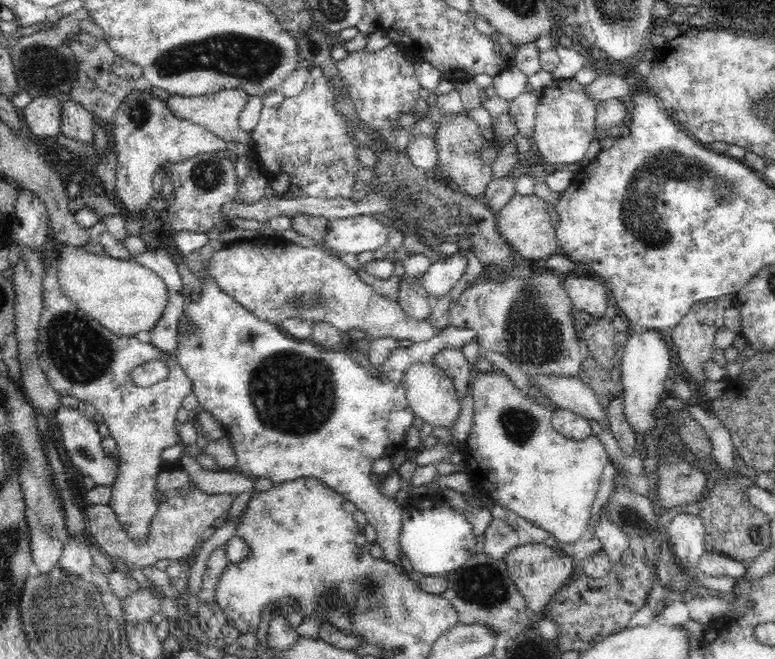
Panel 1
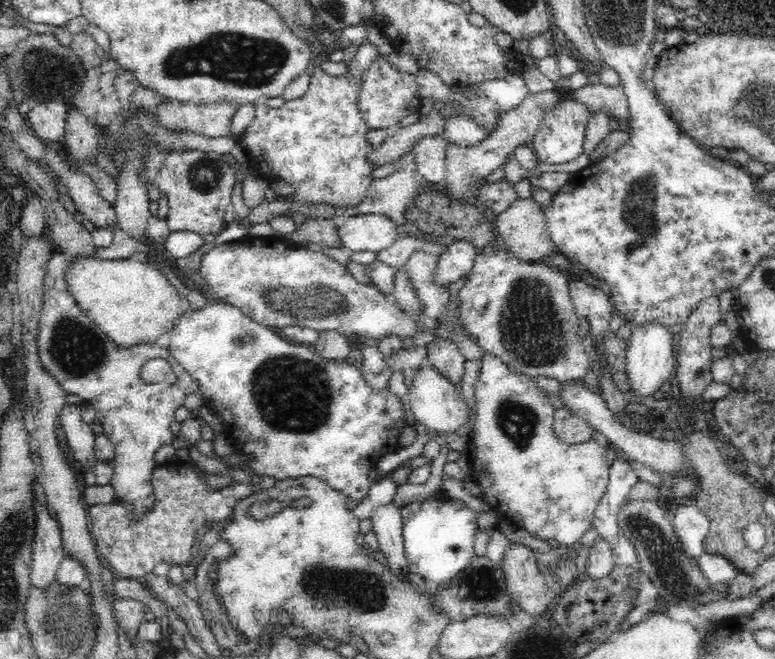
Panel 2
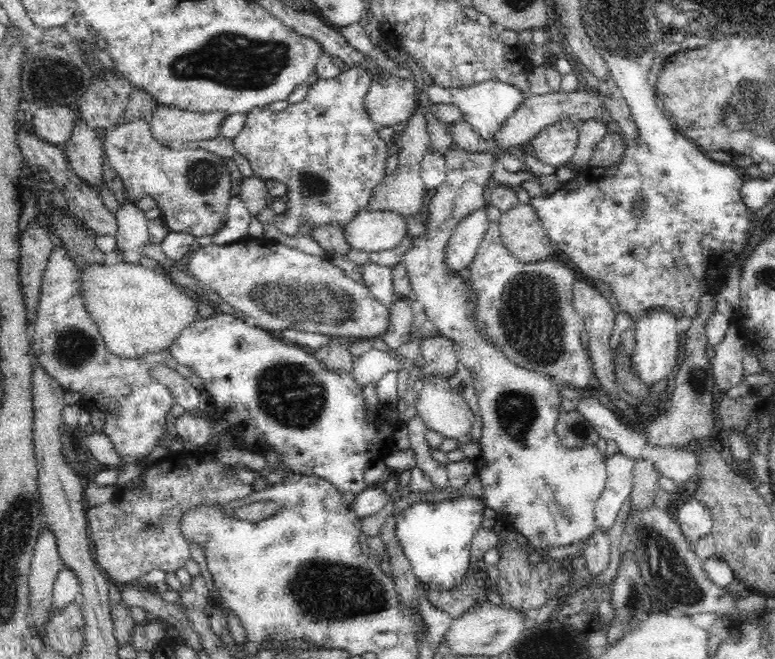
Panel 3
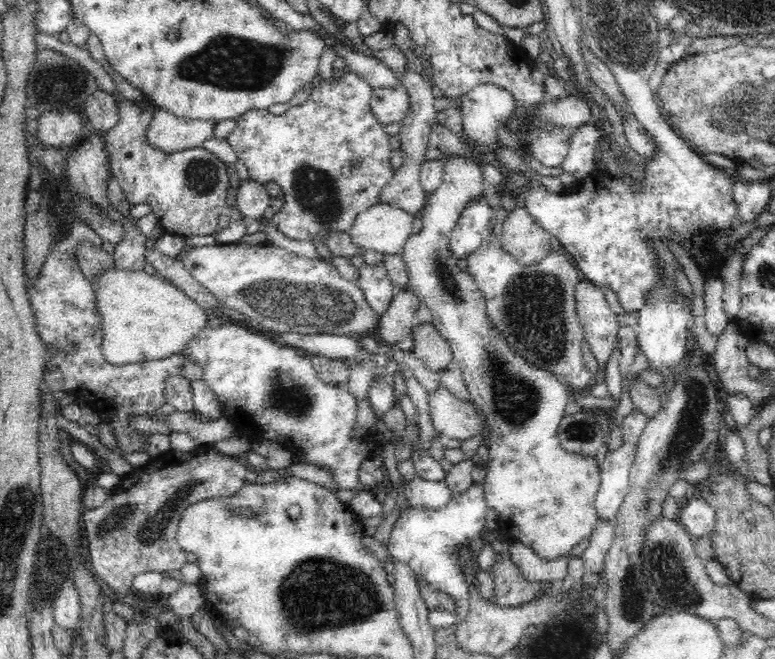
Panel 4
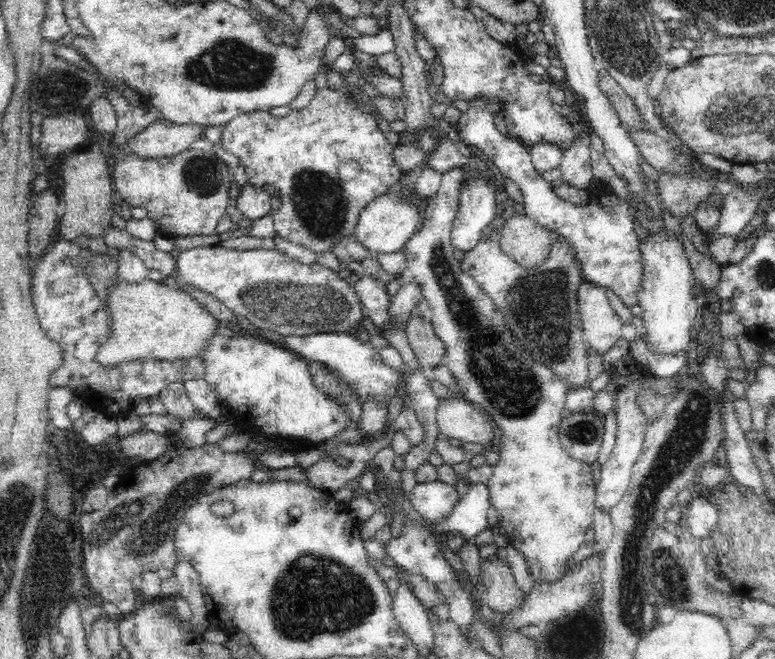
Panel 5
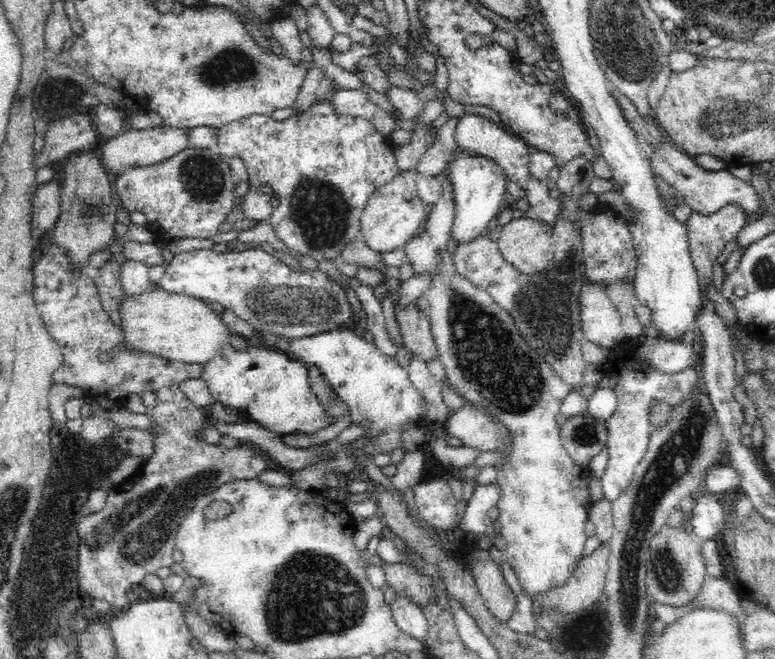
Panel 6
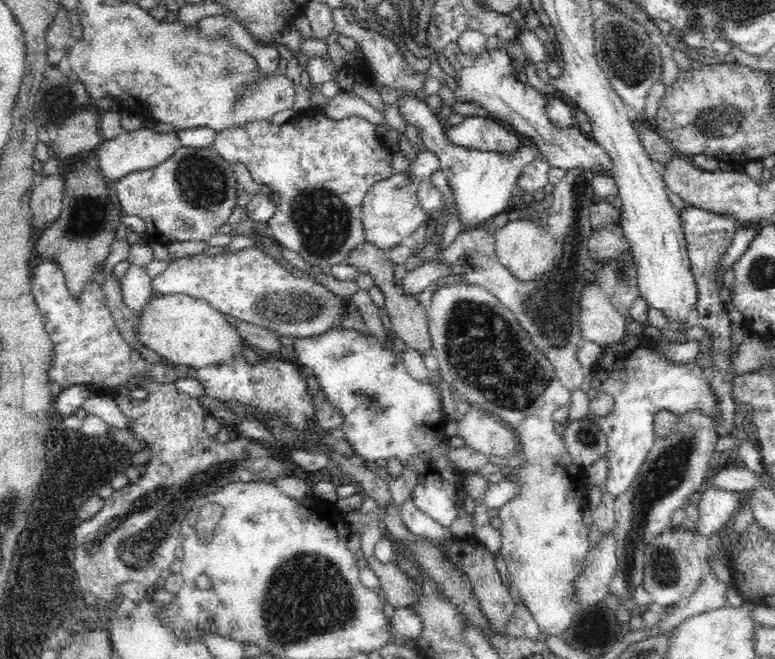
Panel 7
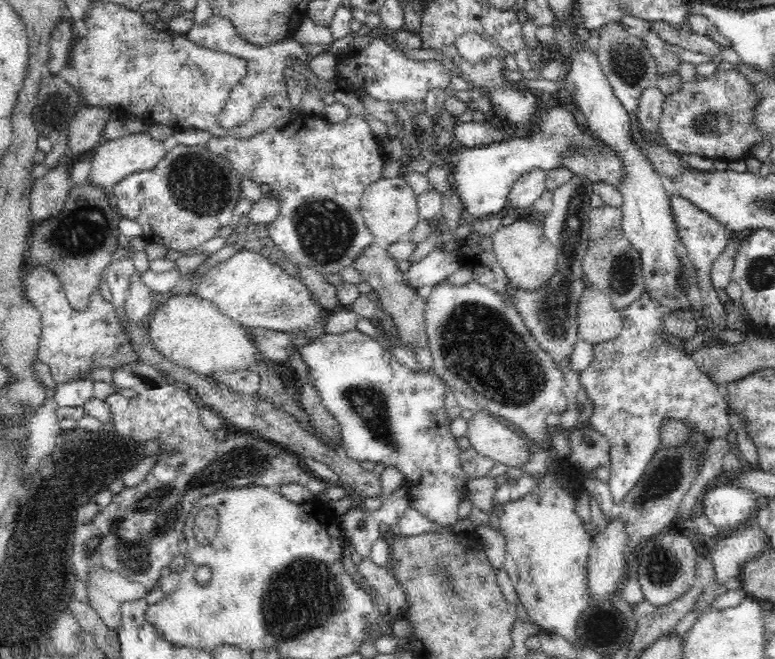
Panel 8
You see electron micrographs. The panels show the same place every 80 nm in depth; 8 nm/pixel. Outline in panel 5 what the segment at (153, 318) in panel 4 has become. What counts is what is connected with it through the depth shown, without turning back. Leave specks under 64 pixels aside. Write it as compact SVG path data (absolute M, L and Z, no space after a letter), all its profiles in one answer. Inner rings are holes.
M116 278L108 286L104 306L112 328L108 340L98 349L97 360L106 367L136 359L188 361L190 358L200 358L200 352L208 348L206 344L210 344L210 338L218 330L218 319L194 297L184 290L170 288L162 281L149 278L134 284L126 284Z

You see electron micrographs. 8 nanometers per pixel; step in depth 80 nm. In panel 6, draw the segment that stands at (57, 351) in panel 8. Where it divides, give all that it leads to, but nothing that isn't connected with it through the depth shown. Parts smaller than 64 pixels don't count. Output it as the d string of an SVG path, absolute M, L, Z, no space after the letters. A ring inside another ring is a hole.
M54 244L48 248L48 252L42 255L40 260L33 264L33 299L38 307L42 322L50 336L58 343L63 356L62 364L58 366L52 376L53 384L66 384L76 386L84 393L84 399L98 400L106 398L115 406L135 406L134 399L143 391L160 390L170 385L180 385L184 380L201 379L202 365L187 364L156 355L144 355L134 352L126 347L118 347L118 342L122 340L122 332L109 317L108 311L102 306L100 293L96 283L84 273L82 268L73 270L69 263L68 255ZM113 350L110 362L103 362L100 358L102 352Z

